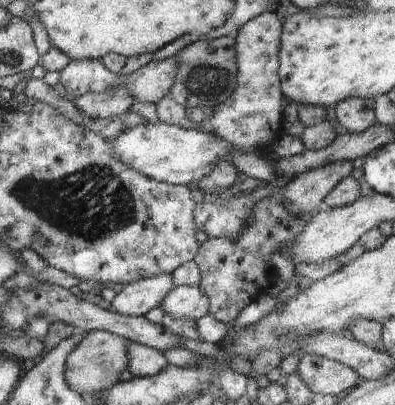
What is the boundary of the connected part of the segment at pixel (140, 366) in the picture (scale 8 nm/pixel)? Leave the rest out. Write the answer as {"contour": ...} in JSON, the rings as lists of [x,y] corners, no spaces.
{"contour":[[[127,342],[129,352],[129,373],[132,376],[151,376],[157,370],[163,370],[168,362],[163,355],[155,349],[135,342]]]}

